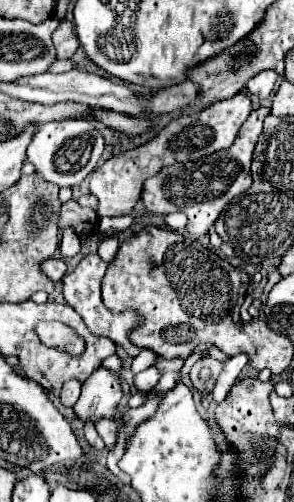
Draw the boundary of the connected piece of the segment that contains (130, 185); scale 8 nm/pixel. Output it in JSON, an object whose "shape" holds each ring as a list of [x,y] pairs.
{"shape":[[[237,93],[231,99],[217,101],[209,105],[203,111],[193,111],[193,113],[183,113],[175,119],[171,119],[153,139],[149,139],[145,145],[139,145],[131,151],[113,155],[107,159],[103,165],[93,169],[91,173],[91,195],[97,197],[97,215],[99,217],[117,217],[117,215],[127,215],[131,209],[137,205],[141,197],[141,189],[145,179],[157,175],[163,167],[175,165],[175,163],[185,163],[185,161],[195,161],[199,157],[207,157],[215,151],[227,149],[233,145],[235,135],[243,121],[251,113],[251,99],[247,93]]]}

